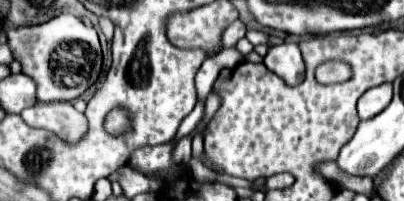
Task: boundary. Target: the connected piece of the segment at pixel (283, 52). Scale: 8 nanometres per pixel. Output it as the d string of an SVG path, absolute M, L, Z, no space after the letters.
M284 42L284 44L272 46L264 56L264 64L290 86L296 86L304 80L306 68L296 42Z

